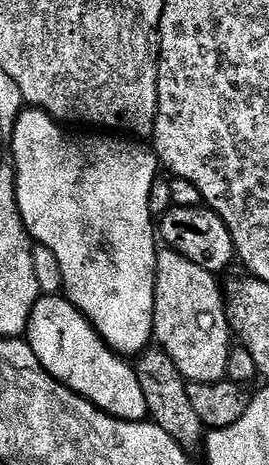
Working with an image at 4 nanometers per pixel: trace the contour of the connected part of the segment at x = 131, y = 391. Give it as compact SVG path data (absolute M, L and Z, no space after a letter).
M43 294L38 298L24 332L42 368L57 383L63 383L105 415L122 419L125 423L143 422L150 410L133 366L123 356L110 350L69 299L58 295Z

